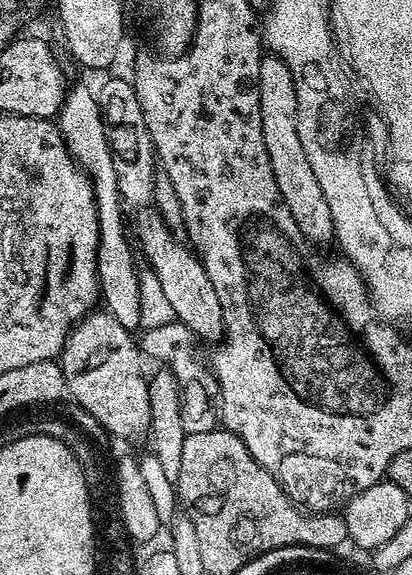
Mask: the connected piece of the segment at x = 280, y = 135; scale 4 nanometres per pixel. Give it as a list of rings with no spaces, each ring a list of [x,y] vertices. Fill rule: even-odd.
[[[280,55],[262,56],[259,63],[259,107],[263,123],[263,143],[279,187],[279,195],[287,203],[287,209],[299,223],[299,229],[314,246],[325,247],[334,240],[331,207],[327,204],[319,179],[315,179],[315,170],[307,160],[307,151],[303,151],[303,139],[299,139],[297,130],[297,88],[291,67]]]

